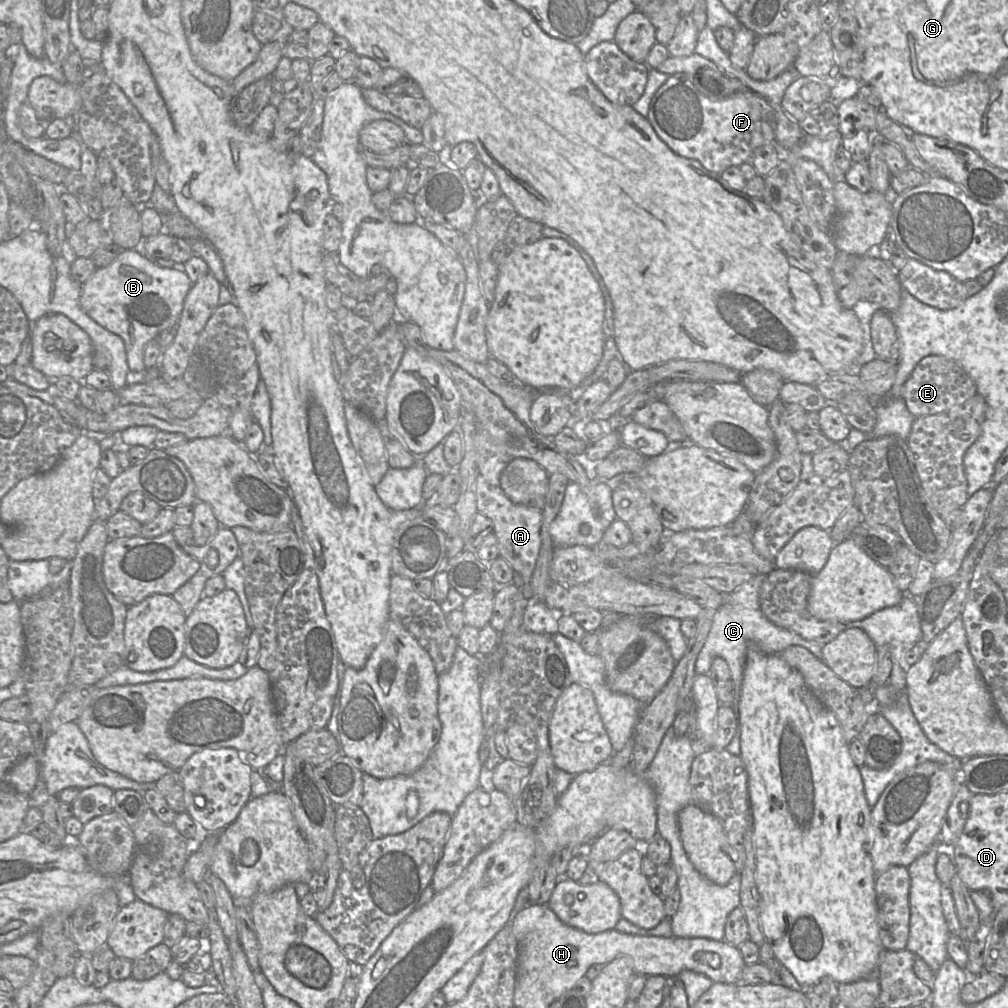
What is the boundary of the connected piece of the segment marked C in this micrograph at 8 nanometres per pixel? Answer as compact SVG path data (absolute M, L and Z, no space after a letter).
M753 575L747 582L729 594L723 605L716 610L708 637L696 659L697 675L708 674L712 661L716 657L723 658L730 669L734 686L732 708L739 719L739 701L743 680L746 654L748 649L756 648L766 654L779 654L789 646L802 646L822 660L822 647L815 641L809 641L788 629L776 626L768 620L760 607L760 587L765 576Z

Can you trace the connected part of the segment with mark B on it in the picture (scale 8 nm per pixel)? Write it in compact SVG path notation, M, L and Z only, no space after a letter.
M124 249L106 267L100 267L81 286L80 306L95 322L122 338L130 371L139 373L147 368L144 364L145 345L166 329L176 328L183 309L184 299L192 282L183 270L164 268L143 256L137 250Z

